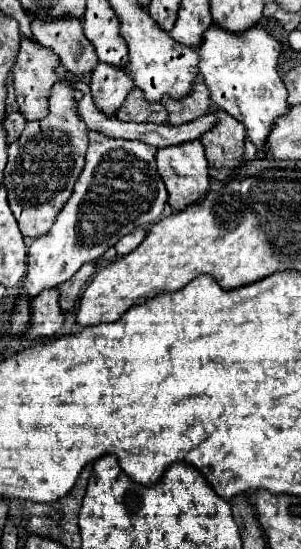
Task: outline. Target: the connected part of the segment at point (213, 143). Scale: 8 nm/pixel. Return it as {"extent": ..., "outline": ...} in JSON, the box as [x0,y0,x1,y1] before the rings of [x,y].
{"extent":[201,109,245,181],"outline":[[[221,109],[213,111],[211,115],[215,115],[217,121],[207,133],[201,135],[201,143],[209,161],[209,175],[221,181],[231,175],[231,169],[241,165],[245,127]]]}

